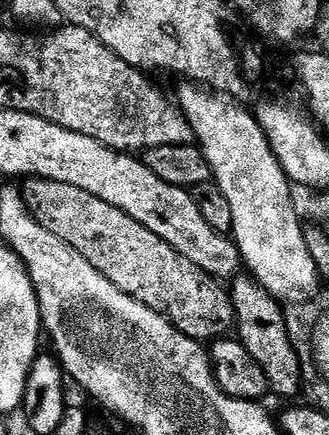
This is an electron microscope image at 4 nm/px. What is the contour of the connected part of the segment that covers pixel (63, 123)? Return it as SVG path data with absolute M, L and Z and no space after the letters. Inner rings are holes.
M79 26L79 52L63 52L63 56L59 56L59 60L43 60L39 68L33 68L33 80L27 85L29 94L26 96L23 106L25 110L32 114L37 114L51 123L57 123L63 128L69 128L70 131L81 132L82 135L95 138L107 147L118 150L119 153L137 154L155 147L190 145L194 141L194 134L190 124L187 122L187 118L183 116L182 111L176 110L172 103L170 105L164 94L155 88L145 77L147 77L146 73L142 69L129 65L125 60L121 60L107 45L101 44L91 32Z

